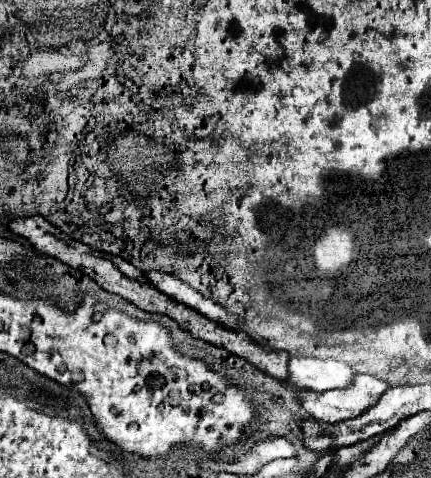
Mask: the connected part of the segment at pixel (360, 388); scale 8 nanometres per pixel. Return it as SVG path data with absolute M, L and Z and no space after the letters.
M355 375L353 381L343 389L331 389L315 393L309 389L297 391L301 407L321 423L339 423L345 419L359 417L371 407L387 389L387 383L371 375Z

